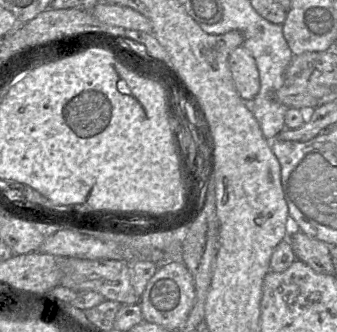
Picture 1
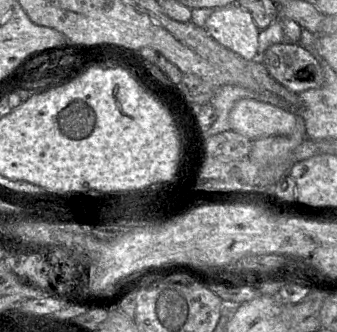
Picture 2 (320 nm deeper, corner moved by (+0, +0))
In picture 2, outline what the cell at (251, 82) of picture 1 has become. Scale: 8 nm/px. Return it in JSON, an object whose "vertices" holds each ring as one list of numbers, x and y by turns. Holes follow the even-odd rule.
{"vertices":[[239,5,215,9,206,21,205,29,218,43,244,59,256,58,260,30,252,15]]}

